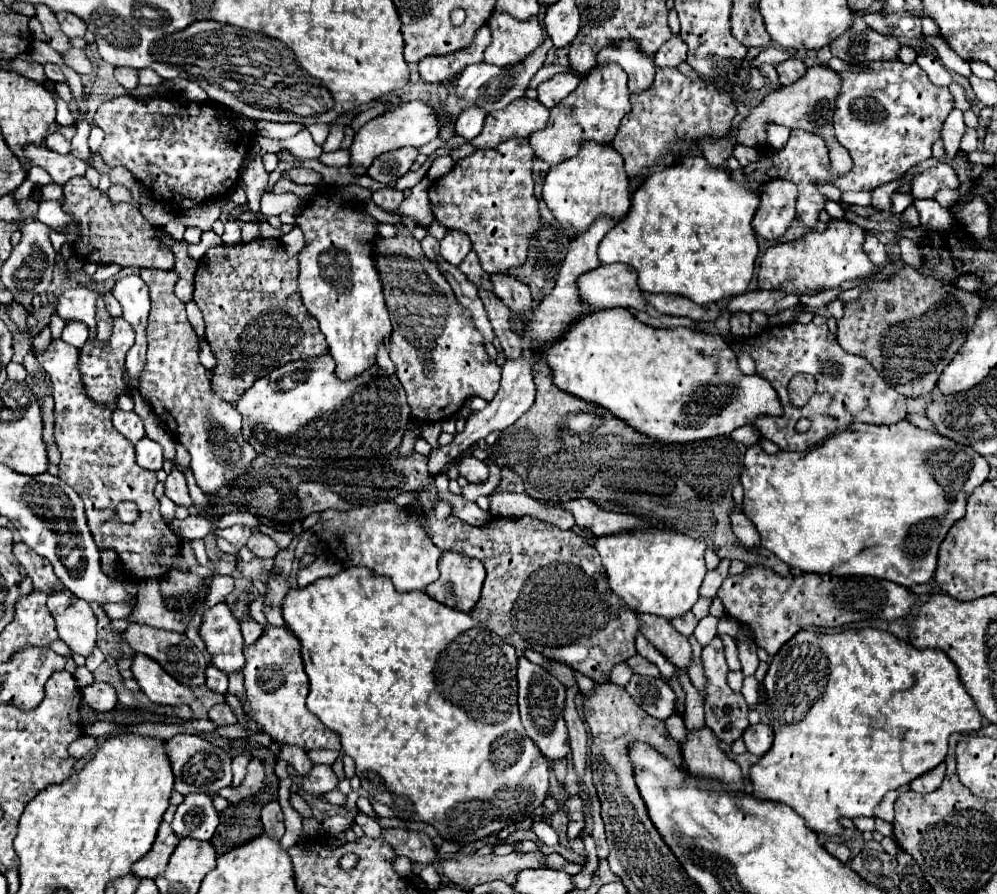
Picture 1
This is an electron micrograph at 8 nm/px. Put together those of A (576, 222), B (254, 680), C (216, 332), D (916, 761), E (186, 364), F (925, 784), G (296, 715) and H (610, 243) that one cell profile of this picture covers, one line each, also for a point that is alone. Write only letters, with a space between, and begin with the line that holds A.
A
B G
C
D
E
F
H

